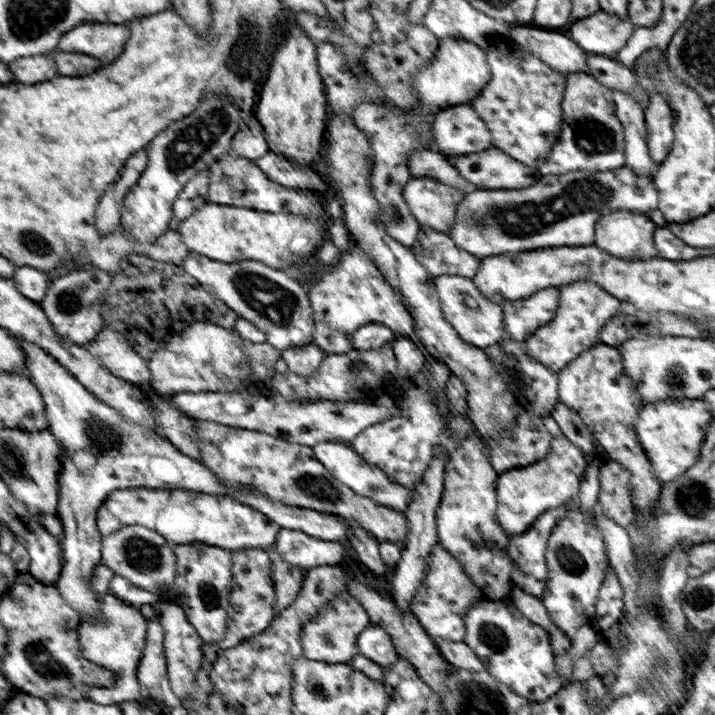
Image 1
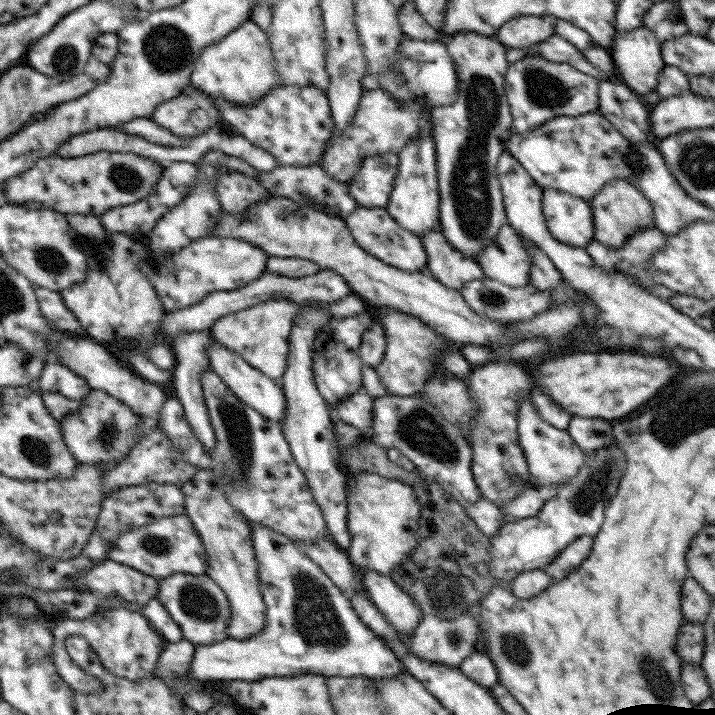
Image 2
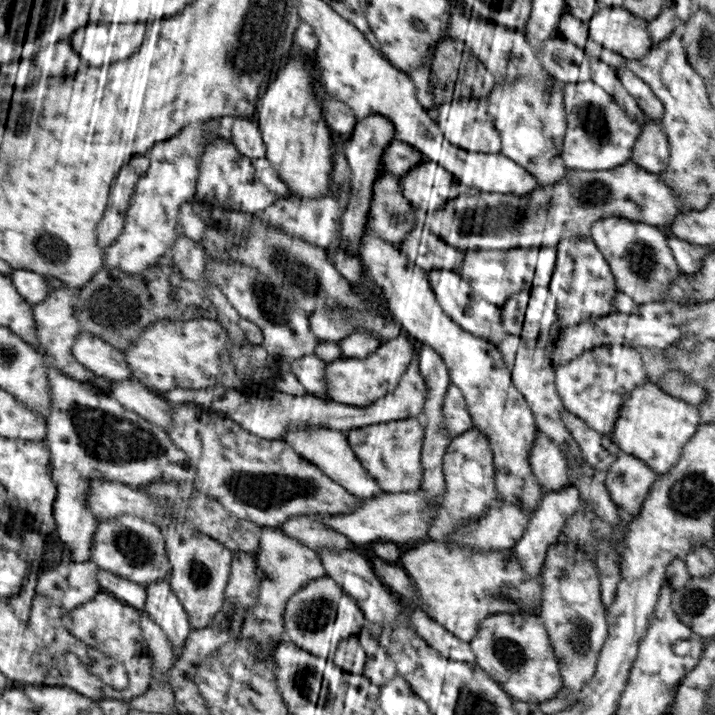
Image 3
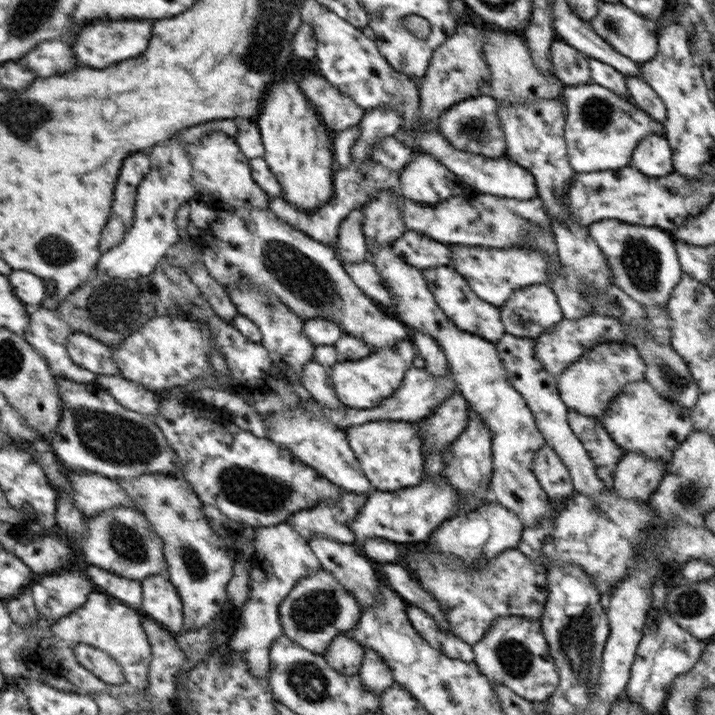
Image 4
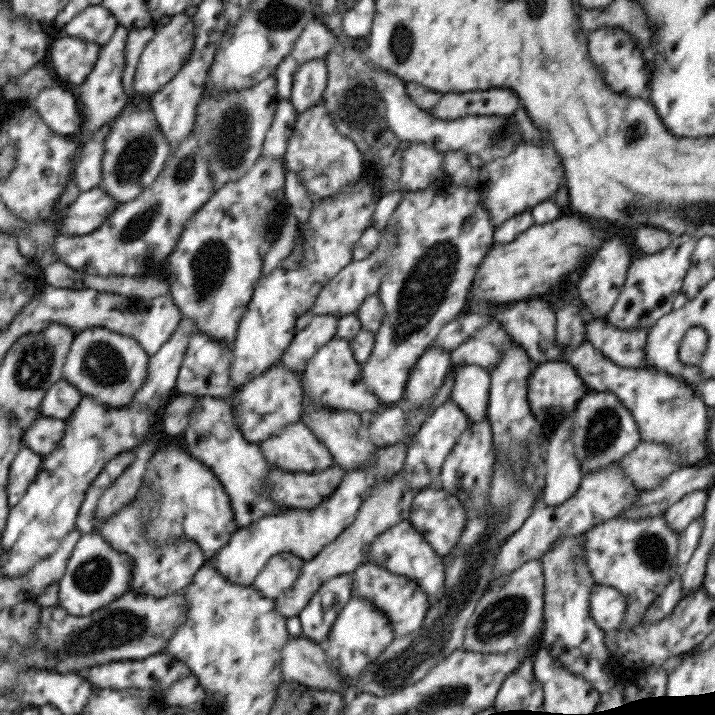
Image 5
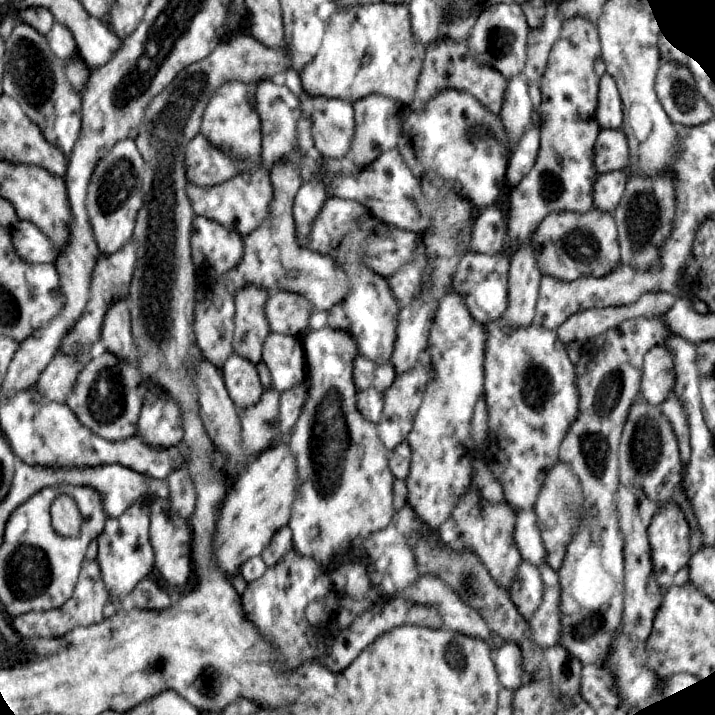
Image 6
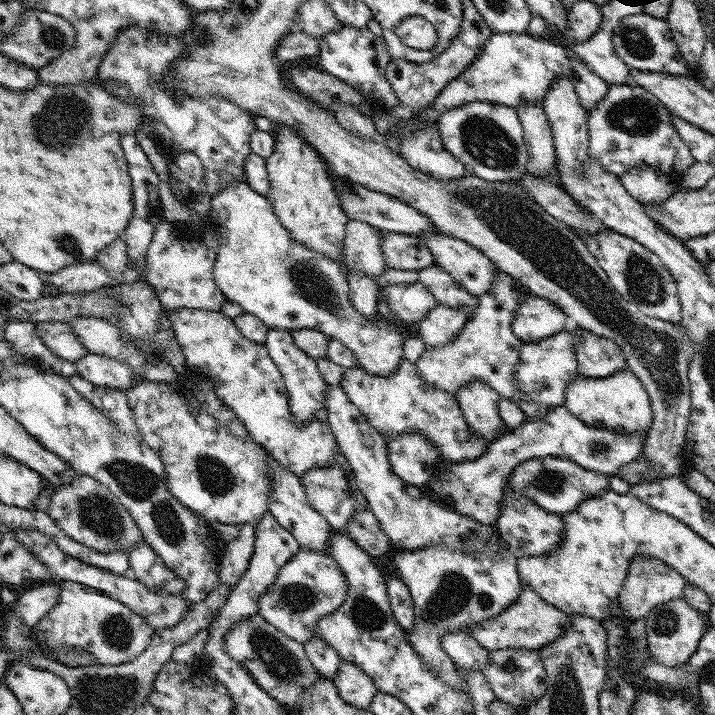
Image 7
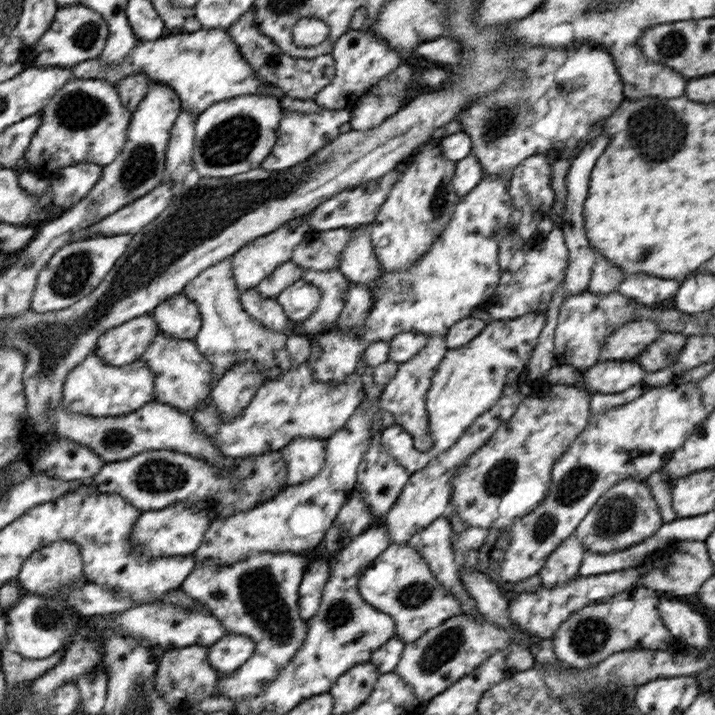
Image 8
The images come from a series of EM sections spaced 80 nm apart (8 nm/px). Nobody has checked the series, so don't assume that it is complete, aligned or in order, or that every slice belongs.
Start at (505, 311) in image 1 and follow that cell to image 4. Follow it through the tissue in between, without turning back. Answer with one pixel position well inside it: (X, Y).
(528, 313)

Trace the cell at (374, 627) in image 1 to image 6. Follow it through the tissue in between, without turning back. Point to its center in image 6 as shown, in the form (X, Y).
(611, 154)

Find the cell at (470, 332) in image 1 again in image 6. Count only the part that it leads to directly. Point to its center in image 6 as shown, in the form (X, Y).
(252, 327)

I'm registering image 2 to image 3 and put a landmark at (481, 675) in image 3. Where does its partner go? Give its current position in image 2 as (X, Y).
(24, 284)

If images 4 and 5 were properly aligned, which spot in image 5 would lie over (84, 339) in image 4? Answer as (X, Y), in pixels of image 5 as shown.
(321, 86)

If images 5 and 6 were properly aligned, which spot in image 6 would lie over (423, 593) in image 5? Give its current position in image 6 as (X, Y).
(195, 175)

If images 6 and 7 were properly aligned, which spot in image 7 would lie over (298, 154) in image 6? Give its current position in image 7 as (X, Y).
(553, 441)

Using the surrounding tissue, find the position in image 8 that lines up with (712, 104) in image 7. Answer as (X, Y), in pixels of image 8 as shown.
(10, 93)

